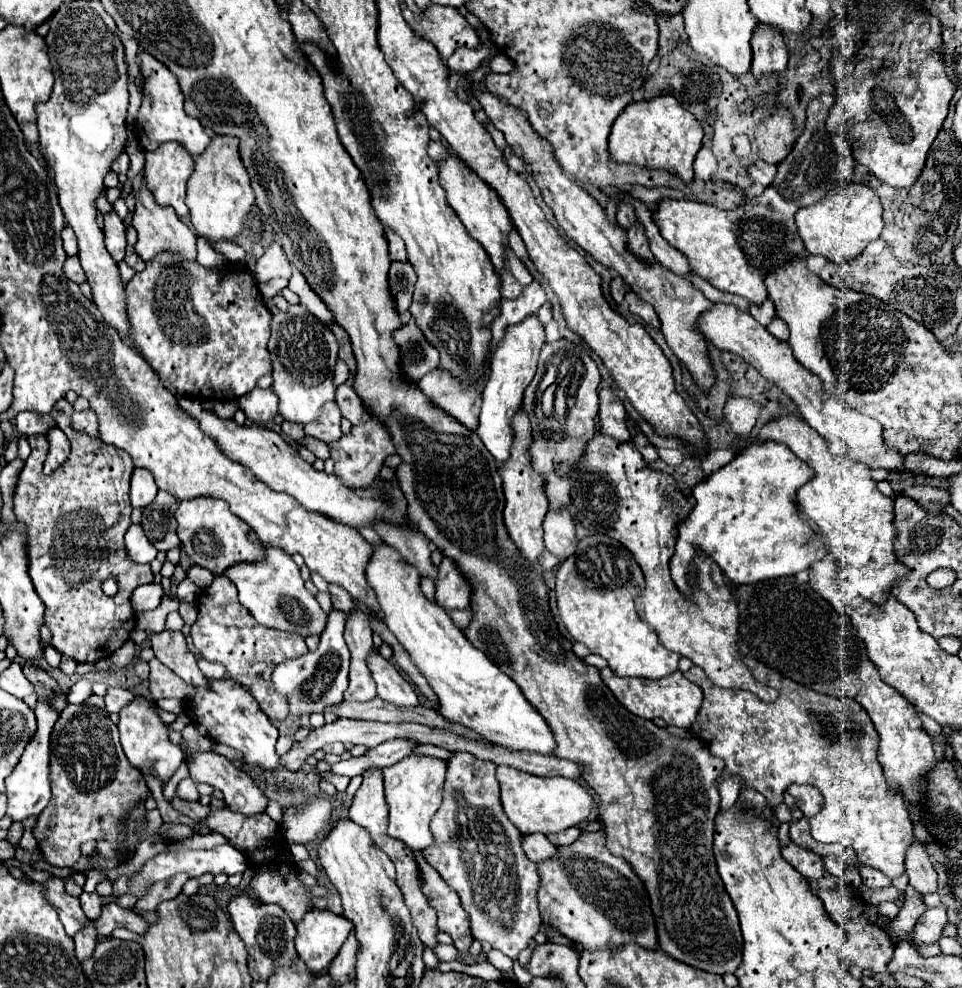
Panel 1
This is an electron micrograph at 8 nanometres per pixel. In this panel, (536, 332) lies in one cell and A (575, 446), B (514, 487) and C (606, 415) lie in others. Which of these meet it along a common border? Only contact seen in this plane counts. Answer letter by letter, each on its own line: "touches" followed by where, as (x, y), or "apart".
A: touches (534, 374)
B: touches (513, 435)
C: apart

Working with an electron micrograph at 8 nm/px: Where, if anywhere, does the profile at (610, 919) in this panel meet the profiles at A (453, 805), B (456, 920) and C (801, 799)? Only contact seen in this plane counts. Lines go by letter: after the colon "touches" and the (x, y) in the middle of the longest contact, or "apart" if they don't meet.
A: touches (537, 893)
B: apart
C: apart

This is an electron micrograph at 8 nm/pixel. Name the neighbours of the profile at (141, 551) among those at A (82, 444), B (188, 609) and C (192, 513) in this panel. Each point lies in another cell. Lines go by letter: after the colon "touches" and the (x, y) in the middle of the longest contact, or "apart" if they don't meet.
A: touches (128, 552)
B: apart
C: apart

